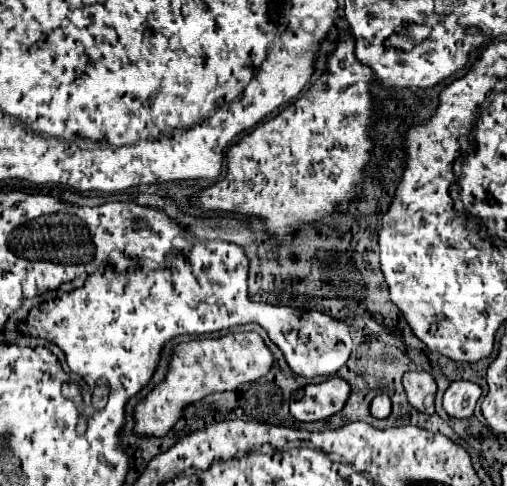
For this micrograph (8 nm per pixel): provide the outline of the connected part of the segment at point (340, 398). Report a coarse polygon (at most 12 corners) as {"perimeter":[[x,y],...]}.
{"perimeter":[[342,378],[304,386],[290,400],[300,422],[324,420],[340,412],[350,396]]}

